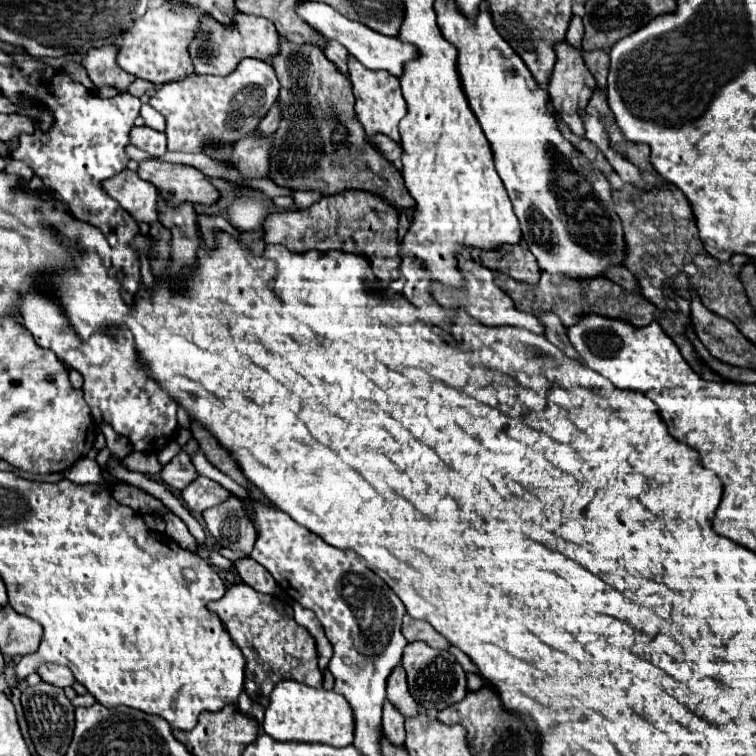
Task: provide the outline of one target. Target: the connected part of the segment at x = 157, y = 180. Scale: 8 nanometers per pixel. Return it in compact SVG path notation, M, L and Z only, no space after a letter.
M142 161L138 175L164 193L164 199L170 207L178 207L182 203L214 205L220 199L218 189L206 179L206 175L188 165Z

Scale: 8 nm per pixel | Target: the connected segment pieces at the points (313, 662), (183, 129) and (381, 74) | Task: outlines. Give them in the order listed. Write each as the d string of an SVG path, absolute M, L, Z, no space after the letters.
M240 583L232 585L222 599L212 601L208 609L220 617L232 641L242 649L246 659L244 691L260 705L268 705L270 691L278 681L284 679L306 683L310 687L322 687L322 673L318 669L314 637L292 619L286 603L282 603L274 595L258 593L250 585Z
M246 59L230 77L190 75L176 83L156 89L148 105L166 119L166 139L170 151L204 151L206 147L222 149L234 145L246 133L252 133L278 99L280 83L270 63Z
M348 57L348 69L350 69L352 91L354 91L354 97L356 97L354 115L362 123L366 137L382 133L382 135L390 137L392 141L400 141L398 121L406 115L406 101L400 93L400 81L386 71L366 69L362 63L354 61L354 57Z

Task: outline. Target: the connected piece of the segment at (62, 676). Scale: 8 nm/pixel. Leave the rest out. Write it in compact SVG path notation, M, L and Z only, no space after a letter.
M42 663L36 673L40 675L40 679L44 683L50 683L50 685L56 685L56 687L70 687L74 683L74 677L70 673L68 667L64 665L52 665L52 663Z

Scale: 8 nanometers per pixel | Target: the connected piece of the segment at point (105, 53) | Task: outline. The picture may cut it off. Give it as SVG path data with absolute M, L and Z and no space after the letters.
M106 45L100 49L90 49L84 59L82 59L82 67L86 69L90 81L96 87L116 87L120 91L124 91L134 77L130 77L130 73L118 69L114 57L118 55L118 47L116 45Z

